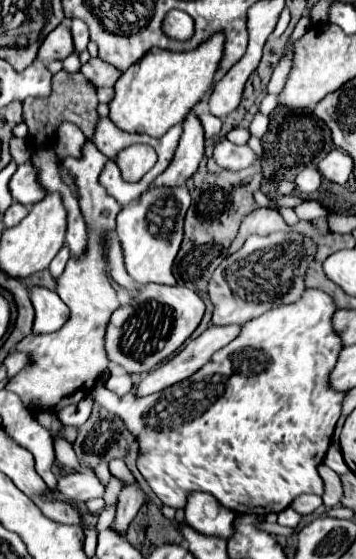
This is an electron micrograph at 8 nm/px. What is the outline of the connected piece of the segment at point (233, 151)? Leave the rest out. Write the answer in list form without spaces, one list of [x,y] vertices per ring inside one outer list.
[[[221,139],[213,149],[213,159],[219,167],[229,171],[241,171],[245,167],[251,167],[255,161],[255,153],[249,145],[233,145],[227,139]]]

